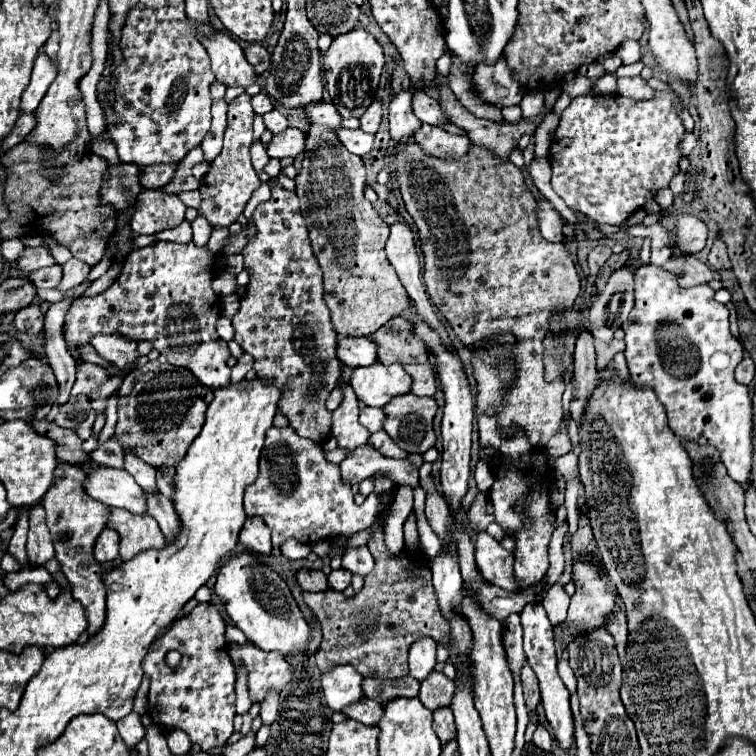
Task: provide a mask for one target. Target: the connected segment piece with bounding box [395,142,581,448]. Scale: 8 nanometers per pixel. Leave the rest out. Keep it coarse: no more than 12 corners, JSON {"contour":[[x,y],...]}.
{"contour":[[397,148],[423,280],[459,340],[509,330],[503,430],[543,448],[565,380],[543,336],[581,278],[523,172]]}

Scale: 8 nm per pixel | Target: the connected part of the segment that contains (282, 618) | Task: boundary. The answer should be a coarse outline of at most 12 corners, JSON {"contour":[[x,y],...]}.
{"contour":[[251,552],[215,592],[263,652],[307,650],[311,626],[279,574]]}

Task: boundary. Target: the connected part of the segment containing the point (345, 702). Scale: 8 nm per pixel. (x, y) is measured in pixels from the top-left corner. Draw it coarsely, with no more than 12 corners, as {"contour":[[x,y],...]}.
{"contour":[[335,666],[323,674],[327,706],[343,710],[363,698],[363,676]]}

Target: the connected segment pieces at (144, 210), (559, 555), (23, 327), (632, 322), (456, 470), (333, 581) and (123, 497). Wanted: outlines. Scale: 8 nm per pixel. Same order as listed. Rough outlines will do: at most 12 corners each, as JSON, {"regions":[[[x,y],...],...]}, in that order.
{"regions":[[[139,194],[133,234],[155,234],[185,220],[177,194]],[[567,520],[555,528],[549,542],[551,586],[563,572],[563,540]],[[29,304],[15,314],[15,328],[29,334],[43,328],[41,306]],[[635,272],[631,382],[749,482],[743,346],[707,284]],[[419,318],[445,392],[441,488],[461,506],[471,468],[473,398],[463,364]],[[345,568],[329,574],[331,590],[345,590],[351,584],[351,572]],[[117,468],[87,474],[87,494],[109,508],[147,514],[147,496]]]}

